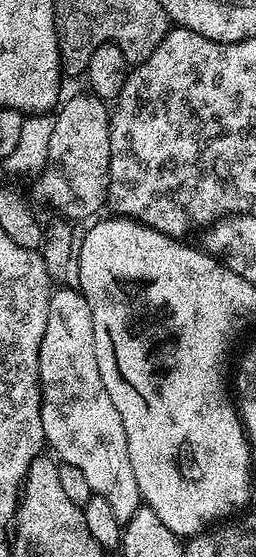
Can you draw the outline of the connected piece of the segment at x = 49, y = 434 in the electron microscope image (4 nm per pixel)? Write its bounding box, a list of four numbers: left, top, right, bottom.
[39,288,132,503]

